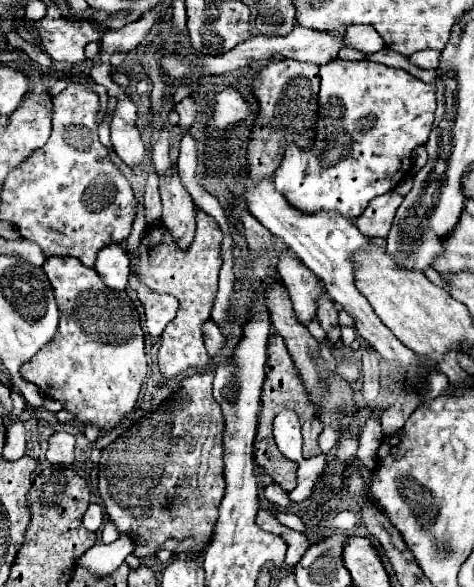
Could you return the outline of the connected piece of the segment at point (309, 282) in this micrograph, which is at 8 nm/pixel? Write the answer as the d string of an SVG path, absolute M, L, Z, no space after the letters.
M290 252L280 254L278 272L292 300L296 318L302 326L308 328L308 324L316 318L318 300L324 296L326 290L322 288L320 280L304 264L300 264L300 260L290 256Z

